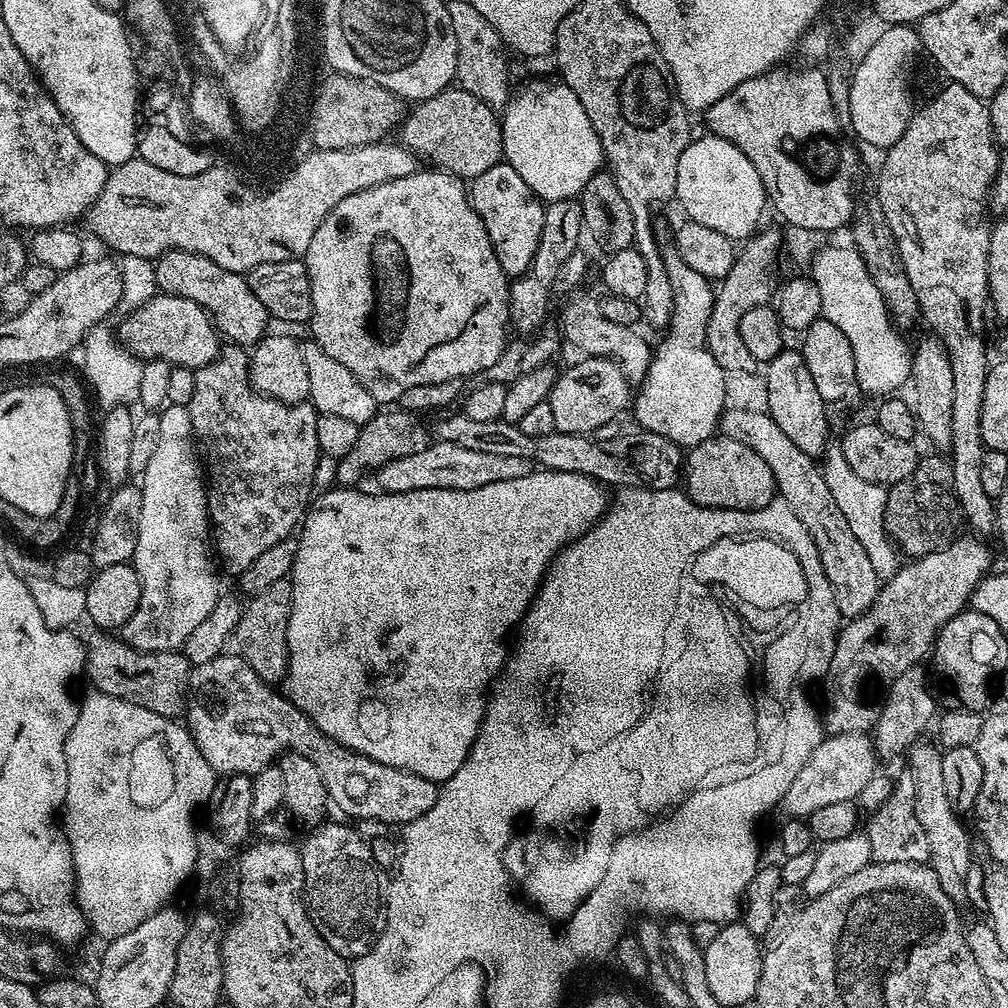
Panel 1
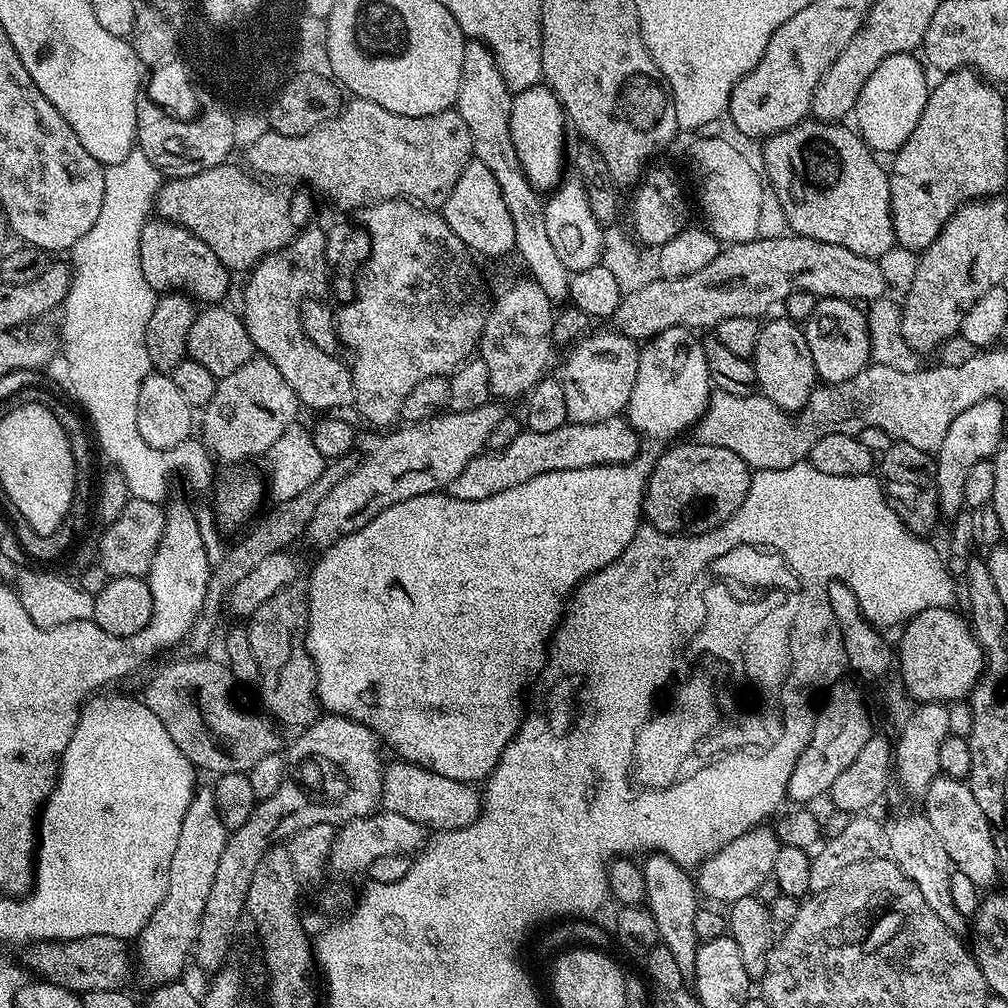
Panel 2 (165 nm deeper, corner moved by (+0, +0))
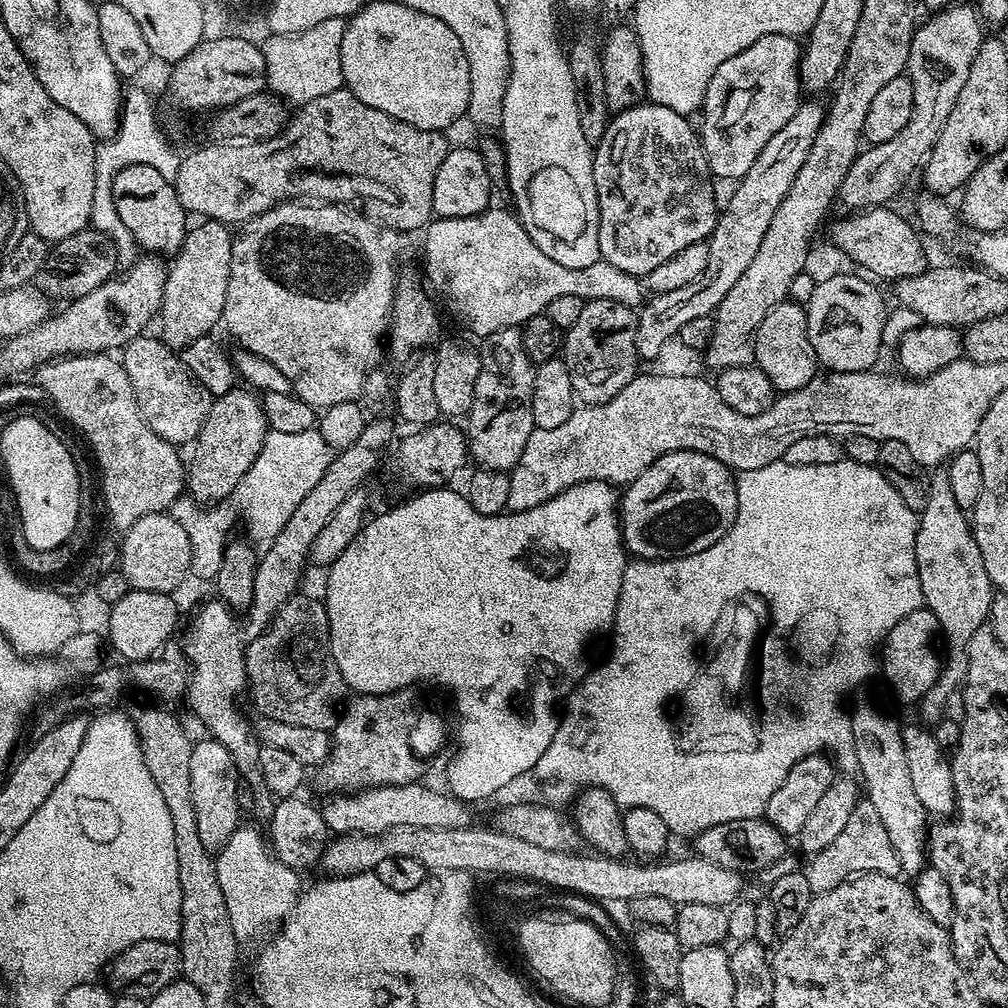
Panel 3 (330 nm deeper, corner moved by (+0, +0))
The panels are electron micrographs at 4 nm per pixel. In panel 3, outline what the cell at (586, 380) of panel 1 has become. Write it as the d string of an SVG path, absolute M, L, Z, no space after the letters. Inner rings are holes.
M589 300L584 305L578 322L567 329L562 345L562 359L570 370L577 401L585 405L610 402L638 374L635 348L637 313L614 301Z

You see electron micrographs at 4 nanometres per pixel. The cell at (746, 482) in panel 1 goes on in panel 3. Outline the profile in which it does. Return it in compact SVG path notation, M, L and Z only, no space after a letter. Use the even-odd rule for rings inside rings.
M694 450L662 454L619 497L620 531L625 549L642 560L672 560L675 556L698 554L698 550L714 546L736 520L736 482L733 469L710 454ZM691 532L708 532L708 536L698 537L693 544L680 540Z

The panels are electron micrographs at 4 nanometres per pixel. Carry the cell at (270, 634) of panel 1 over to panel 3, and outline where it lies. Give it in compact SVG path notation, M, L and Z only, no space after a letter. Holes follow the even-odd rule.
M292 595L267 628L249 639L244 650L248 688L261 717L331 733L342 711L346 685L328 648L328 612L323 599L300 595Z

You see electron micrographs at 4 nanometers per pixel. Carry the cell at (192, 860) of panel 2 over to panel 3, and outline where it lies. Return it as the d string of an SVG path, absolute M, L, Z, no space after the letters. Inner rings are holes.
M214 739L196 740L190 754L190 795L193 799L195 821L199 837L209 850L223 848L229 838L241 827L242 809L238 802L236 756Z

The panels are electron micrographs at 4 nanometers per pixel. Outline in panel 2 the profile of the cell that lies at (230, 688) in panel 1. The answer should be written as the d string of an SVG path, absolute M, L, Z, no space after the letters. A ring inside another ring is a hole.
M397 759L395 763L389 763L384 770L383 811L402 814L402 818L410 818L410 822L418 822L433 833L465 828L478 818L482 796L477 789L476 792L472 789L475 787L471 783L446 778L430 768L406 760Z

